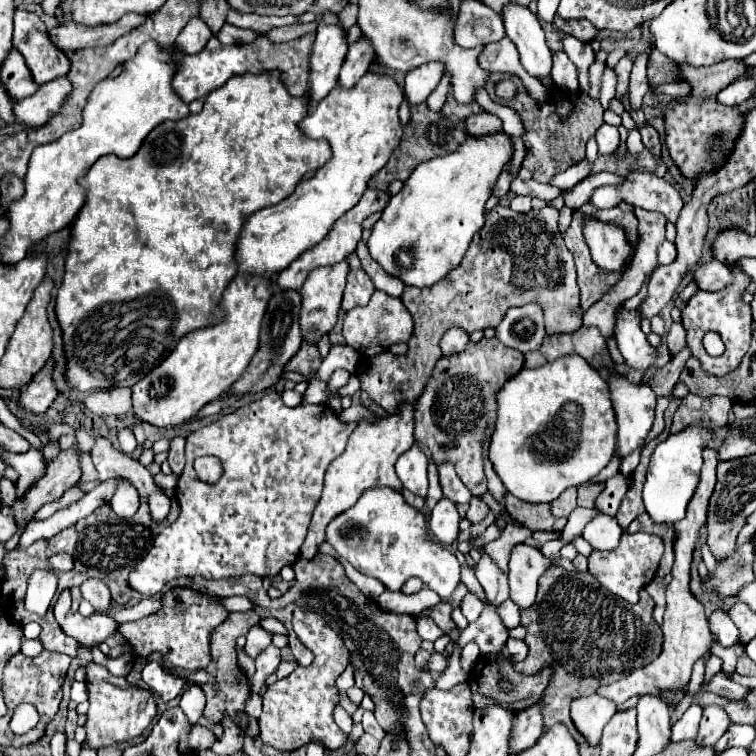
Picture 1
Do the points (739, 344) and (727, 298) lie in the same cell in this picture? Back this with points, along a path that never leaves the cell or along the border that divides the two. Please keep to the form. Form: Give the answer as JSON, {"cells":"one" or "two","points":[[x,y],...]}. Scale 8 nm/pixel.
{"cells":"one","points":[[724,319]]}

